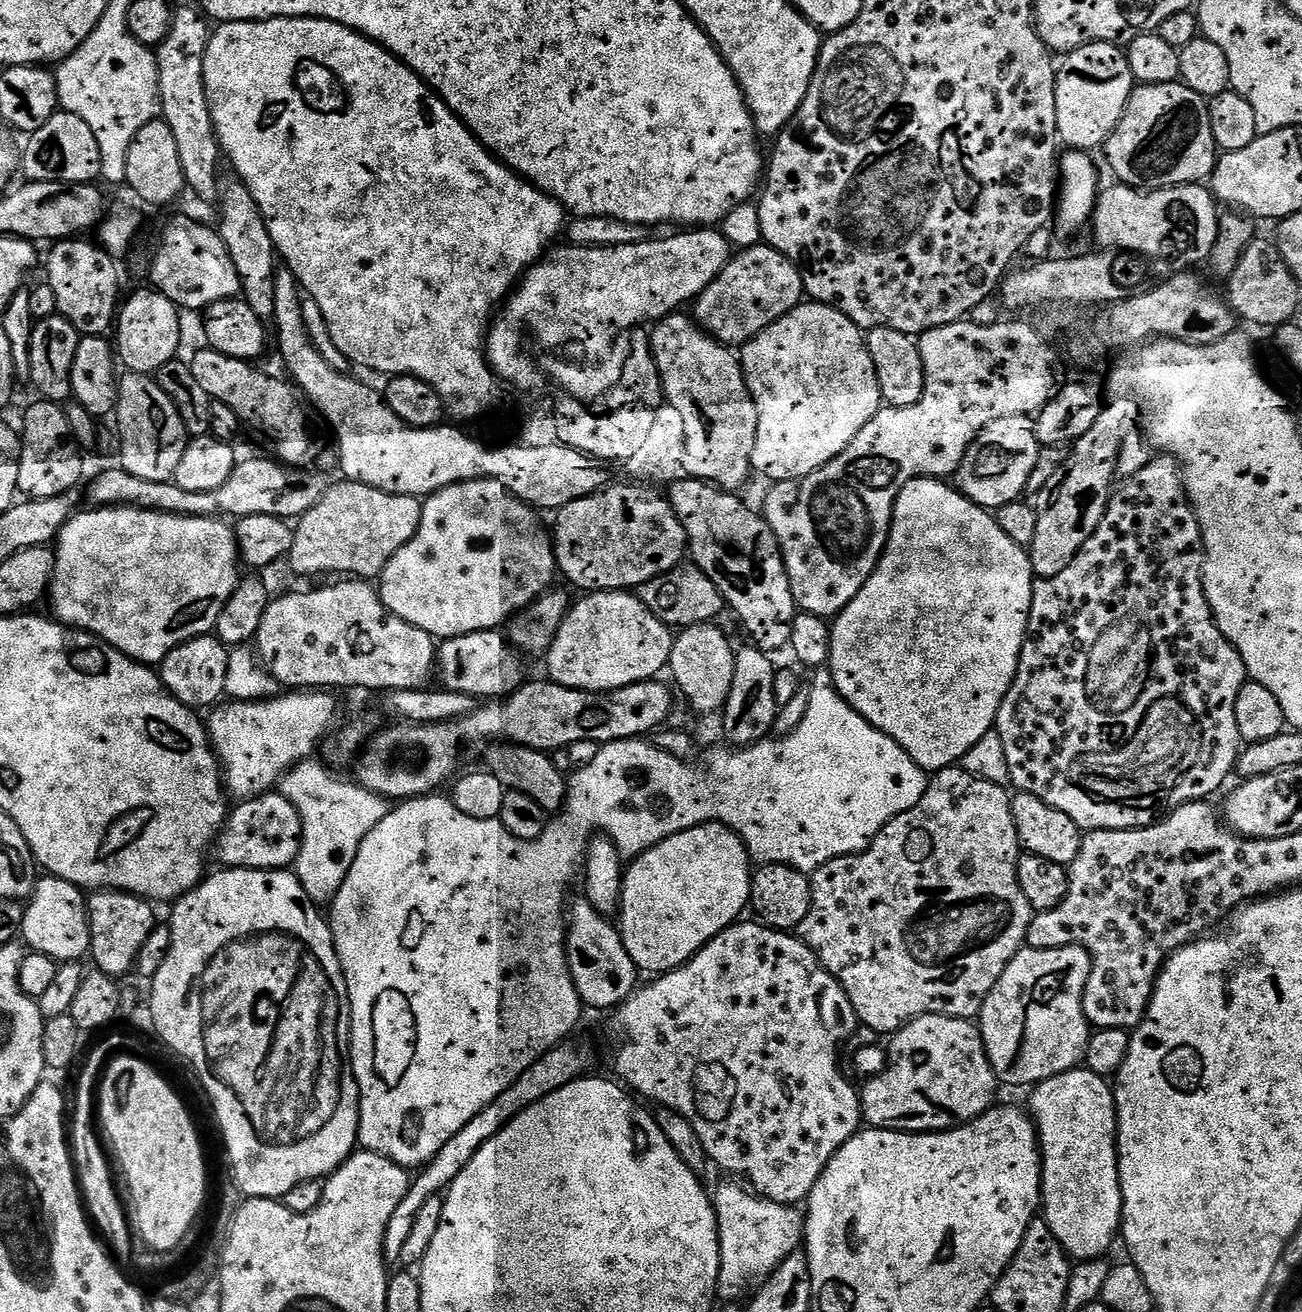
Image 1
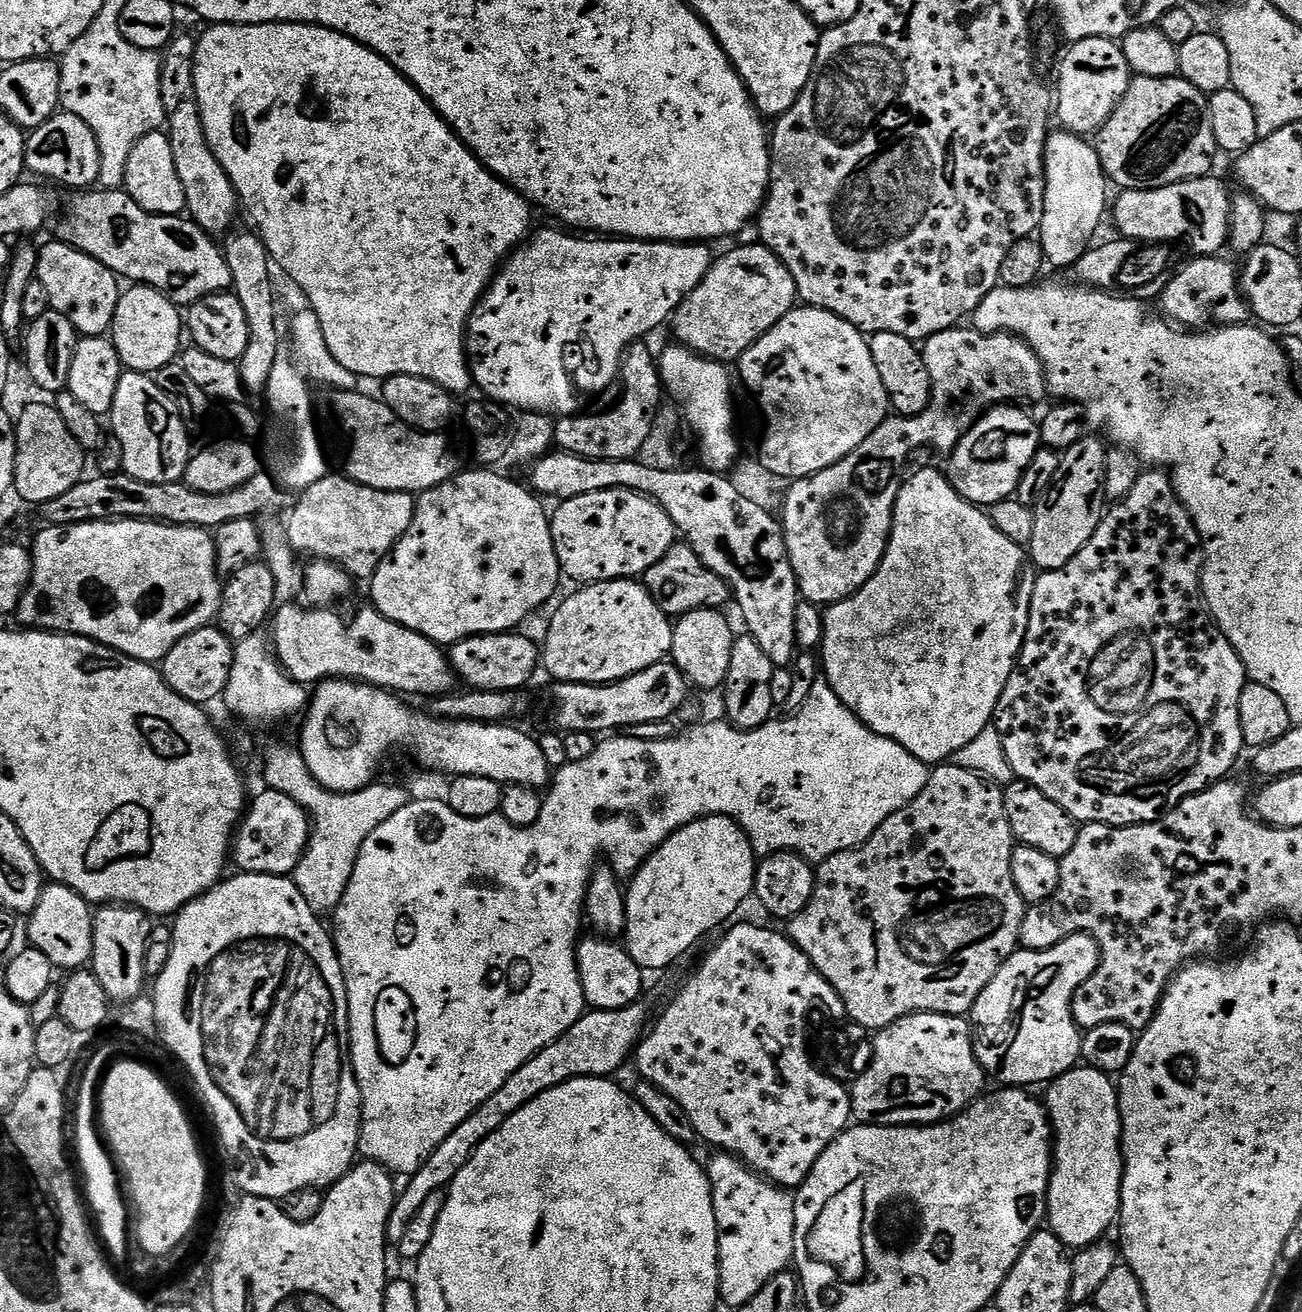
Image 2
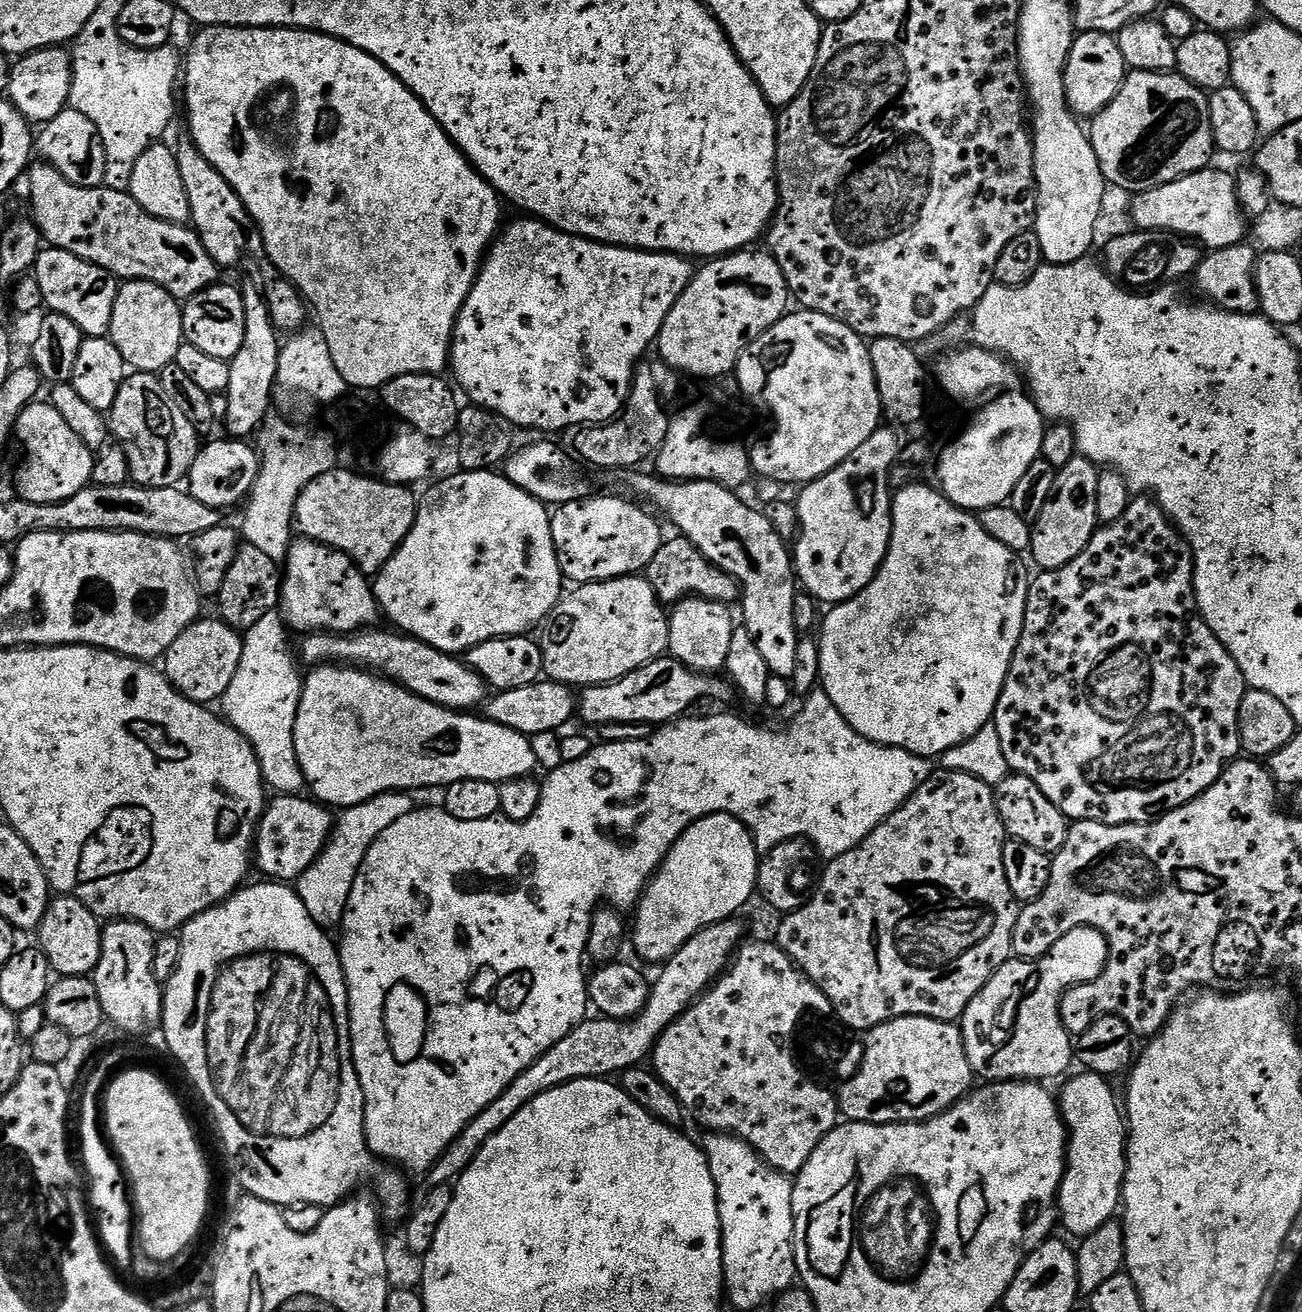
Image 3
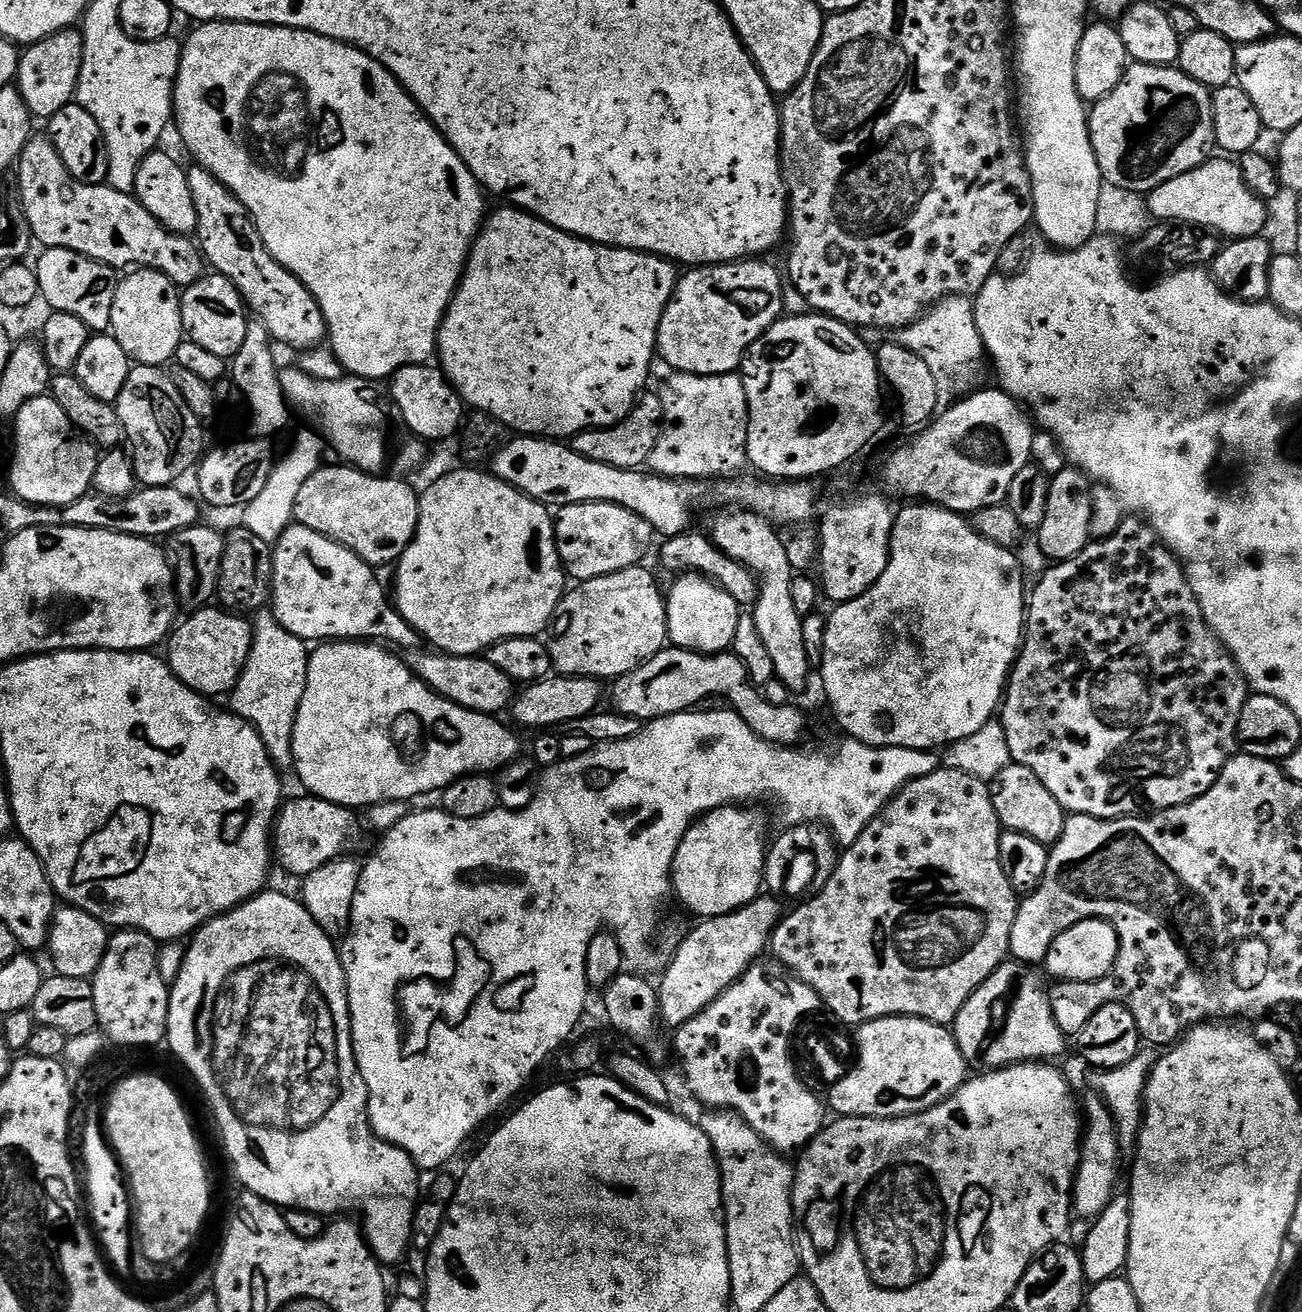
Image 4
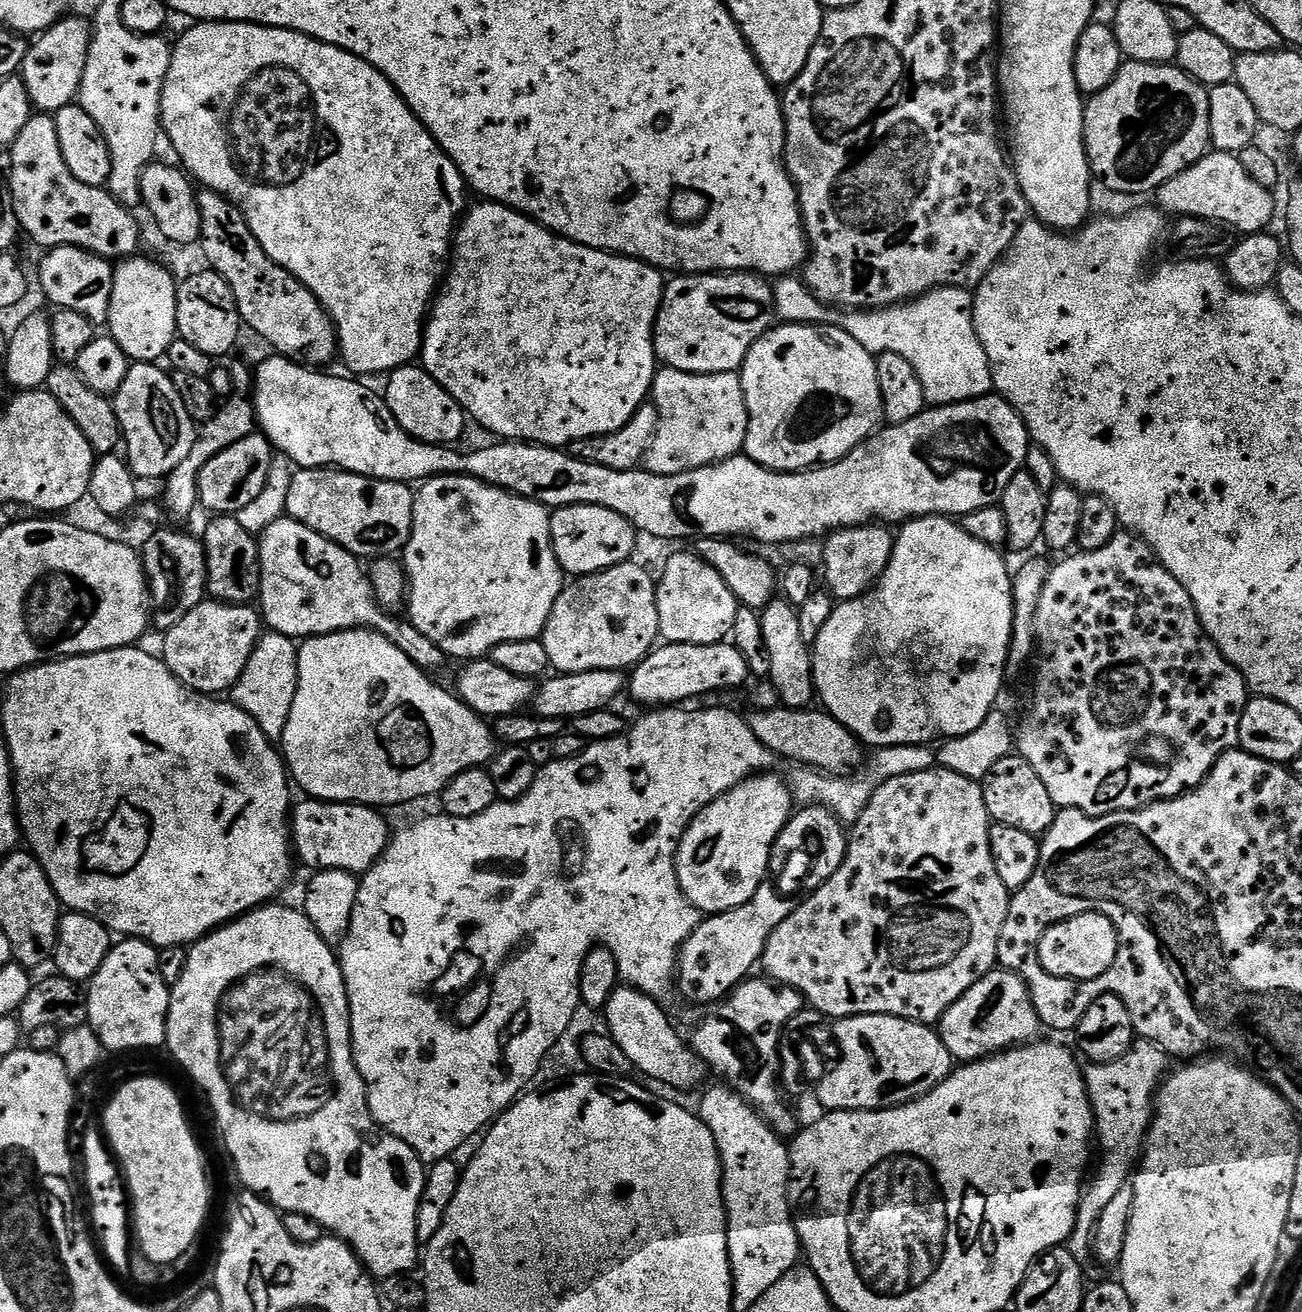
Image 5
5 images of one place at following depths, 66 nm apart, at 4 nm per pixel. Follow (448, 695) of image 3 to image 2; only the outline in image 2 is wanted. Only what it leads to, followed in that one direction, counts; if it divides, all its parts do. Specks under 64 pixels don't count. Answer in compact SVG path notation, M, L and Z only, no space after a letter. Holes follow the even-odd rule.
M295 602L277 607L270 624L270 640L276 658L299 684L315 686L322 680L339 678L387 688L405 697L423 698L446 696L457 687L457 673L441 645L395 624L375 607L367 606L357 616L343 620L336 610L299 606Z

